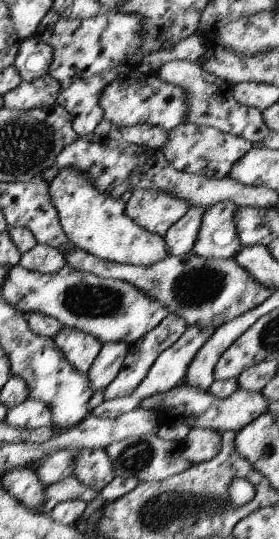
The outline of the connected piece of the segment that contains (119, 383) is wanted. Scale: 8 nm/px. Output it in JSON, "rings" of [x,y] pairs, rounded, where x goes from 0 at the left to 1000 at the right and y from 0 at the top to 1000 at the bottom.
{"rings":[[[606,581],[563,605],[552,605],[552,609],[530,612],[530,616],[509,620],[495,631],[473,635],[473,640],[459,640],[430,688],[366,727],[366,735],[373,735],[369,742],[466,735],[466,731],[480,727],[480,720],[516,705],[516,698],[523,698],[530,686],[545,681],[552,668],[559,668],[595,646],[616,642],[616,638],[652,623],[667,609],[670,605],[652,590],[638,590],[638,586]]]}

